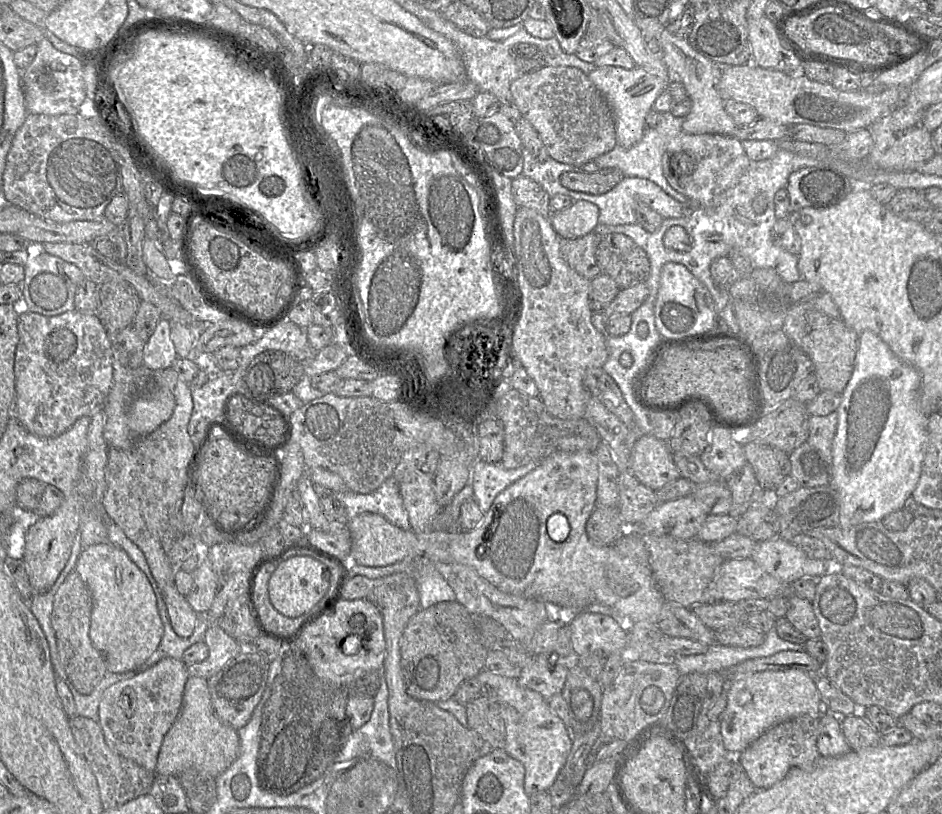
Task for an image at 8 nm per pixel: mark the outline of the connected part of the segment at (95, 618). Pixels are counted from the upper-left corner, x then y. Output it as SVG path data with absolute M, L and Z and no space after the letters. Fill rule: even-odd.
M111 543L84 548L75 570L92 596L90 638L113 673L140 667L158 648L164 628L156 597L146 575L127 553Z

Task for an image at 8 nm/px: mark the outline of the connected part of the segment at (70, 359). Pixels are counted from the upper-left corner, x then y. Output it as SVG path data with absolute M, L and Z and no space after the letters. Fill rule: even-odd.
M76 309L56 316L21 311L18 335L14 363L14 416L27 431L39 437L56 437L79 418L92 417L103 410L113 384L113 346L111 336L96 314L83 314Z

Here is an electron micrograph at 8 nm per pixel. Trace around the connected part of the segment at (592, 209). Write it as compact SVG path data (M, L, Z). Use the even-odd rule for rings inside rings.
M580 200L567 209L551 214L550 223L560 238L576 239L594 231L598 225L598 216L596 205Z

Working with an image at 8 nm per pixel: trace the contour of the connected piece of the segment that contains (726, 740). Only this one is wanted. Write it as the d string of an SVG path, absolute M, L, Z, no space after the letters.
M798 668L766 670L726 680L727 704L719 717L719 737L731 756L746 749L771 727L800 715L820 718L824 708L811 674Z

